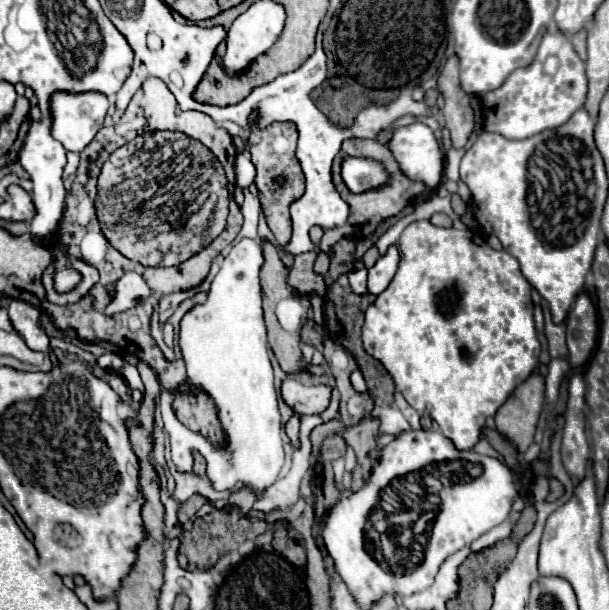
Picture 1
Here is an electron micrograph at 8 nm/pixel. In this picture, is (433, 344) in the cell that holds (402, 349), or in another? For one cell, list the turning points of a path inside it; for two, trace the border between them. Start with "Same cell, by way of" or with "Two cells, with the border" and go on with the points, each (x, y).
Same cell, by way of (418, 354)

